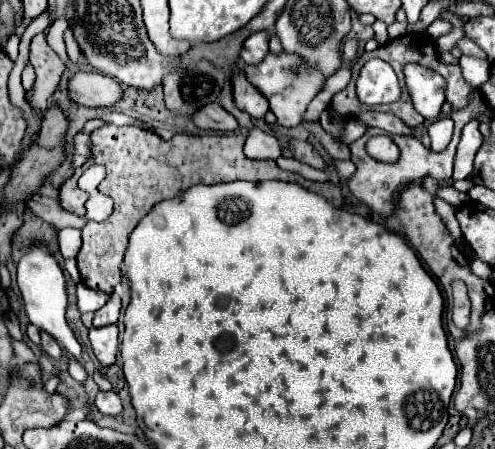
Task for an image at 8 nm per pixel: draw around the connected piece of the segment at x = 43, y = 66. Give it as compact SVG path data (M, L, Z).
M47 29L31 39L31 55L29 61L35 67L37 79L33 83L33 91L25 93L25 99L31 107L45 111L47 109L47 99L53 95L57 89L57 83L65 71L65 65L57 57L57 53L47 45Z

